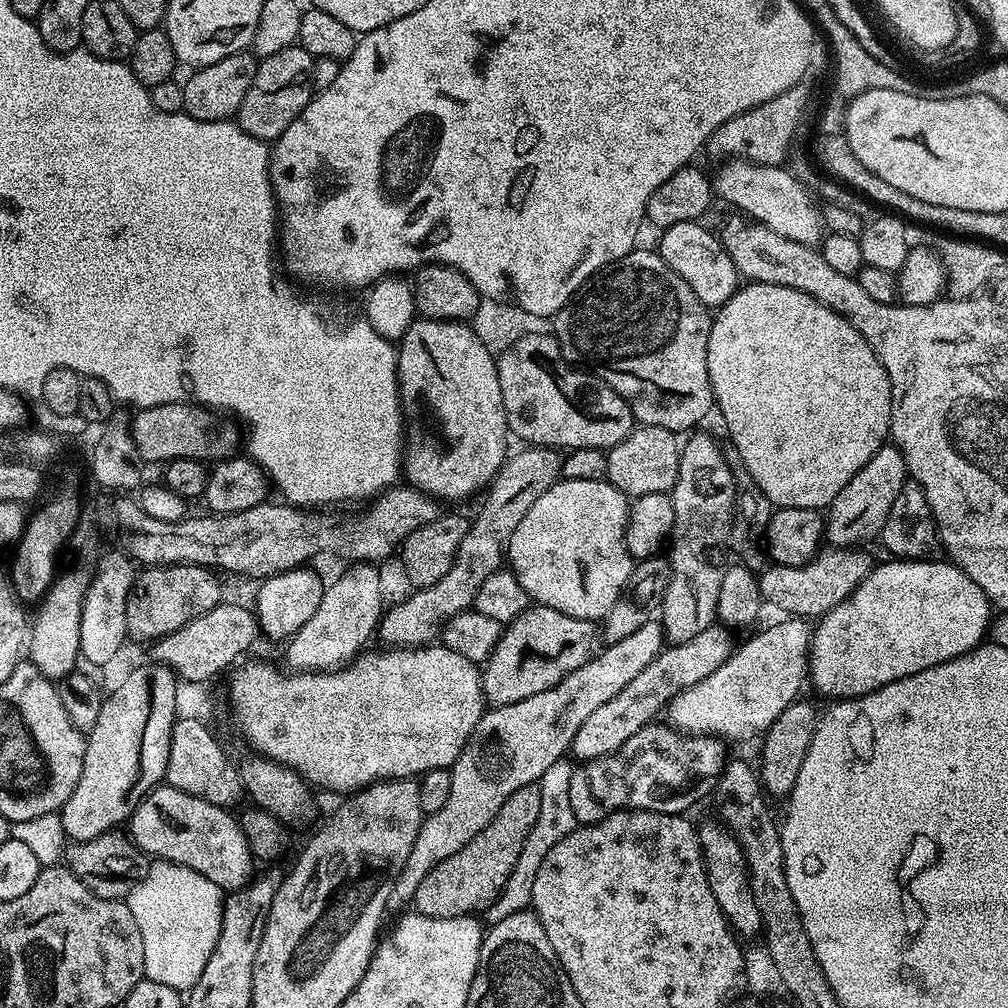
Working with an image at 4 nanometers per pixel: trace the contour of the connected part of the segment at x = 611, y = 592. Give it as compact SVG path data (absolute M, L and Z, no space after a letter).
M561 478L526 510L526 518L518 522L510 538L506 560L510 571L522 582L522 590L526 590L529 601L562 610L562 614L570 614L570 618L600 622L629 587L632 578L634 561L624 541L629 523L629 497L607 479L578 482Z

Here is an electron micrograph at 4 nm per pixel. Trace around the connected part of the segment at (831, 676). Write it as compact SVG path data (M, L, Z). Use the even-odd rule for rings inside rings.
M899 558L889 559L889 564L877 563L864 581L854 590L852 594L840 605L834 606L829 612L819 617L818 623L812 628L812 646L808 650L808 676L810 684L813 684L824 696L852 700L855 696L865 696L890 682L898 682L910 674L918 674L922 670L930 670L930 666L938 666L947 660L953 660L955 656L965 656L973 648L979 648L985 643L990 632L990 625L994 620L994 609L982 586L974 582L974 578L966 575L961 568L951 562L945 562L940 558L929 558L927 560L902 560Z

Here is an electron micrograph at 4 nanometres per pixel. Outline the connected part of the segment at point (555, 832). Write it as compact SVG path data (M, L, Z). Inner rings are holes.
M569 759L559 760L550 766L550 769L546 770L542 779L538 781L541 795L541 809L538 810L538 819L534 822L530 834L527 835L526 843L522 846L522 853L514 864L514 870L511 871L506 886L495 902L489 904L483 911L482 918L487 925L497 924L503 918L509 917L510 914L523 912L531 905L534 878L538 874L542 862L545 861L546 854L578 826L570 801L570 778L573 777L573 767L573 763Z

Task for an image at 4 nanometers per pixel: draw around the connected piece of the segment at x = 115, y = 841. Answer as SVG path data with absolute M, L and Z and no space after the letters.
M123 831L103 832L98 838L78 840L66 848L66 866L94 894L107 900L124 900L142 878L146 878L150 857Z

